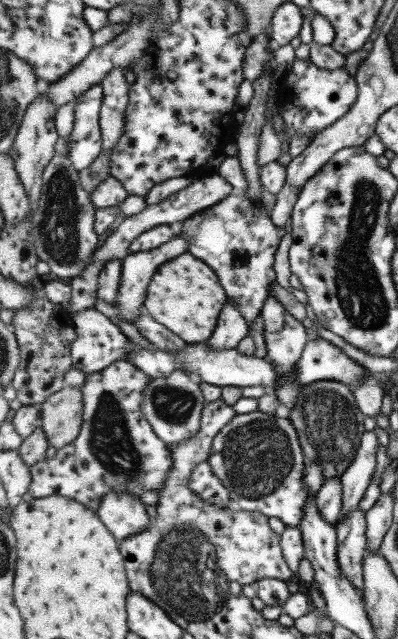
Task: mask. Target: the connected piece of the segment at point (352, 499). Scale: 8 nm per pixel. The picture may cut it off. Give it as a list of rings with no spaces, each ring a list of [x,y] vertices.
[[[376,429],[365,432],[357,446],[355,460],[342,474],[340,479],[344,486],[342,496],[344,504],[338,523],[342,522],[344,516],[348,516],[350,512],[358,510],[361,498],[365,496],[367,488],[371,486],[371,476],[377,468],[377,446],[379,443]]]

